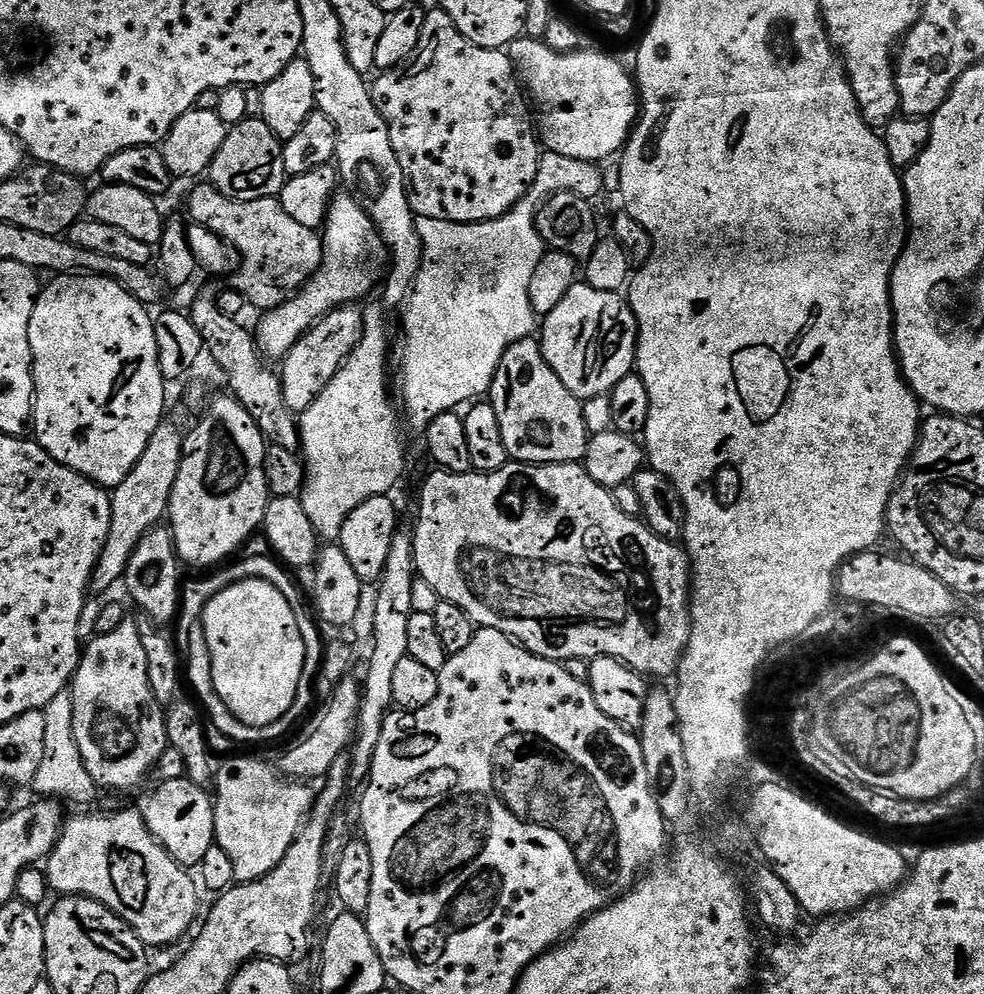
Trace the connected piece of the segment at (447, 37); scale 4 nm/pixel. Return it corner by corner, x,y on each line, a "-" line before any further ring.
439,6
433,8
433,12
429,11
424,17
424,25
422,26
422,34
418,38
416,55
412,57
406,68
408,73
405,76
399,76
401,73
393,70
377,75
377,80
373,79
370,84
372,97
390,130
390,142
394,146
394,154
398,154
398,162
402,166
404,178
407,180
410,189
412,210
417,217
425,216
431,220
449,220
459,224
481,224
487,220
497,220
516,207
517,202
530,191
532,183
538,178
542,144
538,139
538,128
534,123
534,112
526,99
525,89
516,75
516,68
512,64
507,51
498,48
474,46
474,42
467,40
458,30
458,26
454,26
450,14
446,14
443,8

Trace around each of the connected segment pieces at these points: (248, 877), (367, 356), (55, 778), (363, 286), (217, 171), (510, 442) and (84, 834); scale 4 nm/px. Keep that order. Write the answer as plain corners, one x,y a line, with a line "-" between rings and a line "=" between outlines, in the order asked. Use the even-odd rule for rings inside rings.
236,756
228,760
214,772
214,830
215,843
226,854
236,867
236,879
239,883
250,884
261,880
270,870
274,870
286,858
296,835
304,826
306,817
311,813
314,803
314,792
307,788
307,783
291,779
281,773
275,763
267,764
264,760
255,760
252,756
=
367,309
367,311
364,312
363,338
358,342
356,349
350,353
346,363
338,370
338,374
334,374
334,378
328,383
326,390
322,390
322,394
318,394
318,398
299,417
298,425
300,432
300,448
303,454
302,459
306,465
306,471
304,473
304,491
302,493
306,517
310,518
316,535
321,541
339,541
342,522
346,522
346,518
350,518
350,510
362,506
362,502
366,502
366,498
389,495
389,493
393,491
391,488
399,482
400,475
404,472
404,440
400,437
400,424
396,421
396,412
392,409
391,402
388,401
388,332
384,329
384,316
378,309
=
65,690
56,695
44,709
46,718
46,748
43,751
42,763
32,779
30,788
40,798
62,798
82,806
95,802
100,794
99,785
90,778
82,762
81,751
73,732
73,698
71,691
=
337,195
328,205
328,218
322,229
324,257
320,268
312,279
304,285
299,294
284,301
279,308
263,313
260,325
254,328
259,351
269,360
283,361
297,342
310,329
315,328
317,320
329,316
336,308
355,305
356,300
368,296
372,287
381,283
386,272
386,249
376,223
364,213
360,203
351,195
=
249,118
229,127
226,142
222,142
222,150
218,150
212,163
210,183
223,196
238,202
279,197
286,183
283,143
272,133
270,126
259,118
=
536,338
514,342
496,367
490,403
502,426
502,442
517,464
574,464
583,461
590,439
584,405
554,374
=
139,811
116,812
113,816
76,816
73,820
71,817
61,831
56,849
46,861
48,887
53,893
88,896
104,904
115,916
121,916
134,929
145,946
172,944
175,940
182,939
188,931
193,931
197,923
196,911
200,908
200,896
196,893
197,881
193,877
192,881
188,872
189,869
174,859
156,841
154,834
150,834

